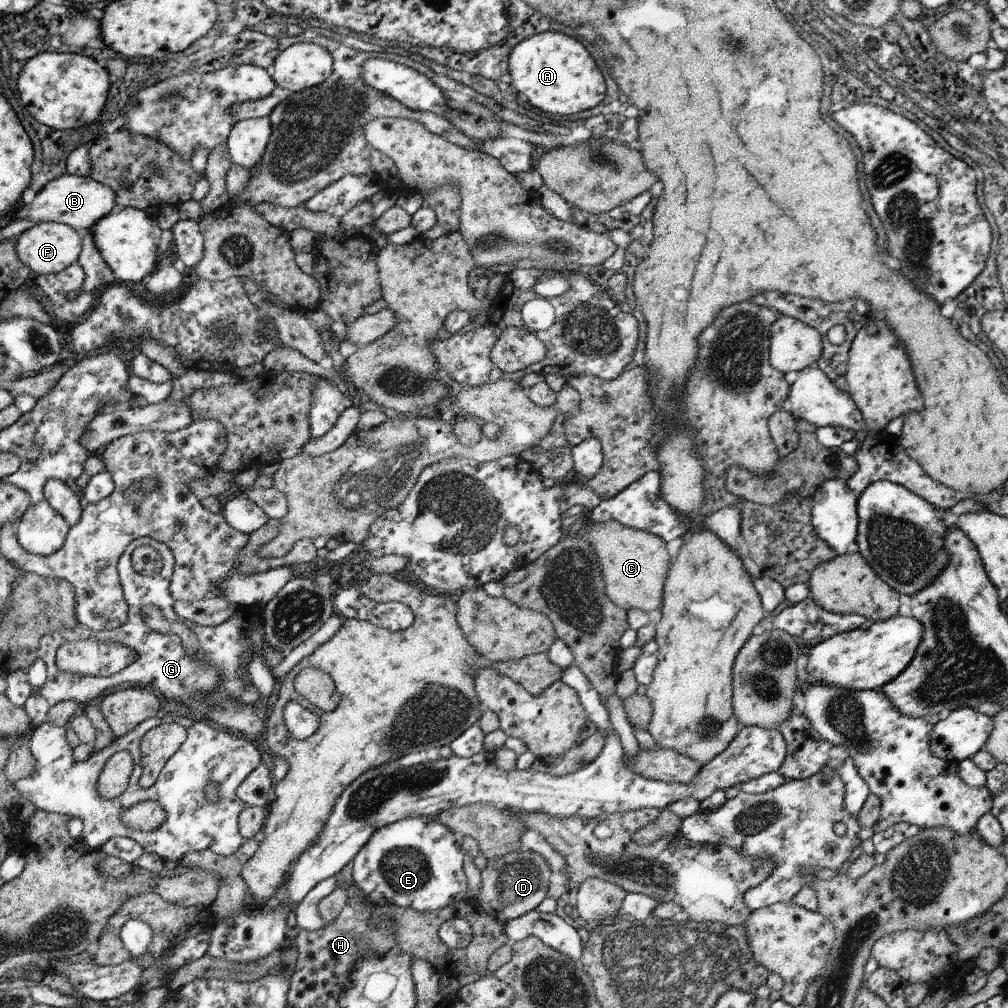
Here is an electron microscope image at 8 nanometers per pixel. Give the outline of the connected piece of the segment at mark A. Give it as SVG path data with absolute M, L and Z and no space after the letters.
M558 31L532 35L512 49L508 60L513 88L526 94L530 104L544 112L572 116L604 100L604 76L584 44L572 36Z

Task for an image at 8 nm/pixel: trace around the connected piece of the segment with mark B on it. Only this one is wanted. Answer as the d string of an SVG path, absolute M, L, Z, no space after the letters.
M66 172L47 182L35 194L31 203L21 205L15 212L15 218L34 224L48 221L64 223L82 233L83 230L90 230L96 222L117 209L116 194L115 190L100 184L90 176L71 175Z

